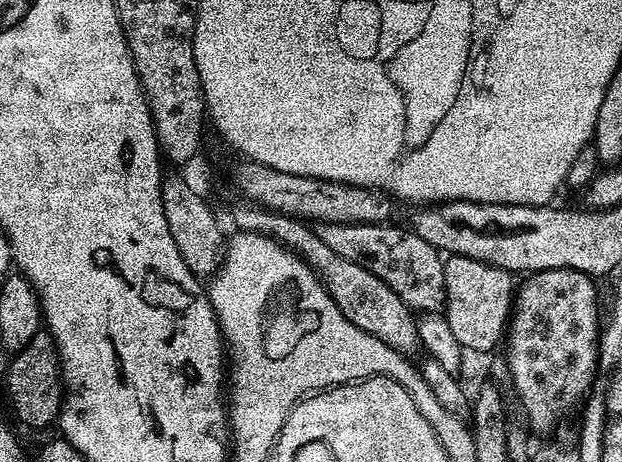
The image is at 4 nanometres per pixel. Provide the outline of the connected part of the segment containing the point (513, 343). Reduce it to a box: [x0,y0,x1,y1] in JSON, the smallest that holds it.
[506,268,602,433]

